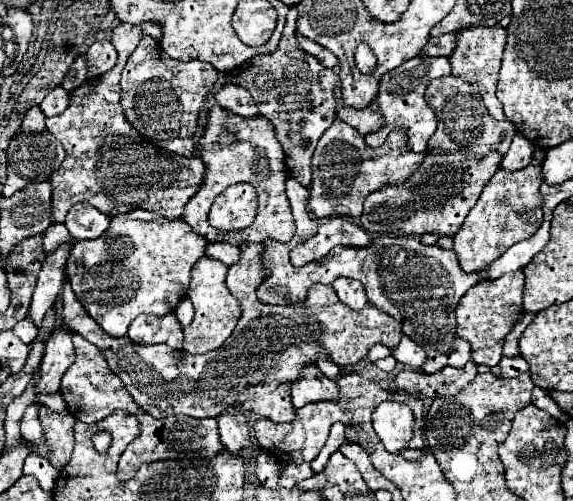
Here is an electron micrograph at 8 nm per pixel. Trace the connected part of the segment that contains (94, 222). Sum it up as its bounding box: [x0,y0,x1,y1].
[64,204,110,240]

